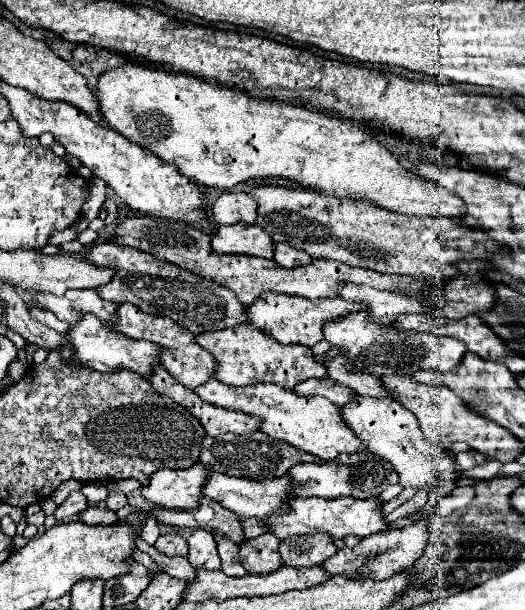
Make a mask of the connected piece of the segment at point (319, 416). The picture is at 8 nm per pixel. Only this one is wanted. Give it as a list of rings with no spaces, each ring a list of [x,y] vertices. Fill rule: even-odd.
[[[212,378],[204,386],[196,388],[196,394],[204,398],[204,402],[220,406],[220,408],[230,408],[238,410],[244,414],[252,414],[262,418],[262,432],[268,434],[270,438],[284,440],[304,452],[316,454],[322,460],[334,460],[338,454],[356,454],[366,450],[366,444],[360,442],[360,438],[346,426],[340,414],[340,406],[332,404],[328,398],[322,396],[298,396],[292,390],[284,390],[276,384],[252,384],[252,386],[242,386],[242,388],[232,388],[222,384],[220,380]]]

